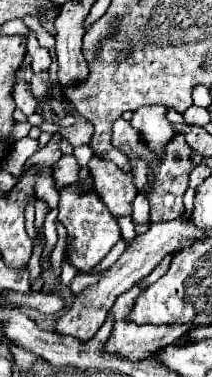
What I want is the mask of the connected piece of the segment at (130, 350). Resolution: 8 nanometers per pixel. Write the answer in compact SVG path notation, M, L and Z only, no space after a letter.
M115 322L109 340L105 342L105 352L117 358L147 358L155 350L161 350L173 342L177 342L189 326L151 326L151 324L135 324L135 322Z

